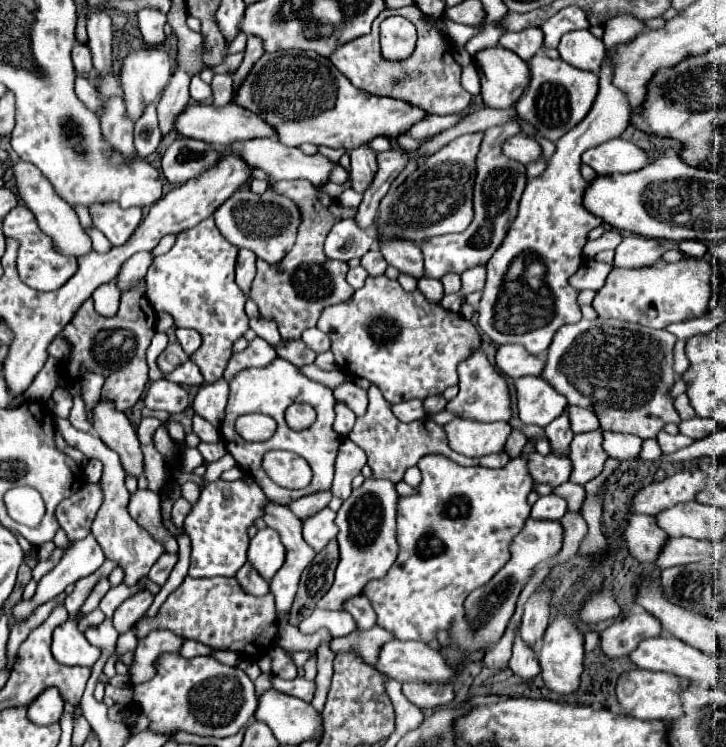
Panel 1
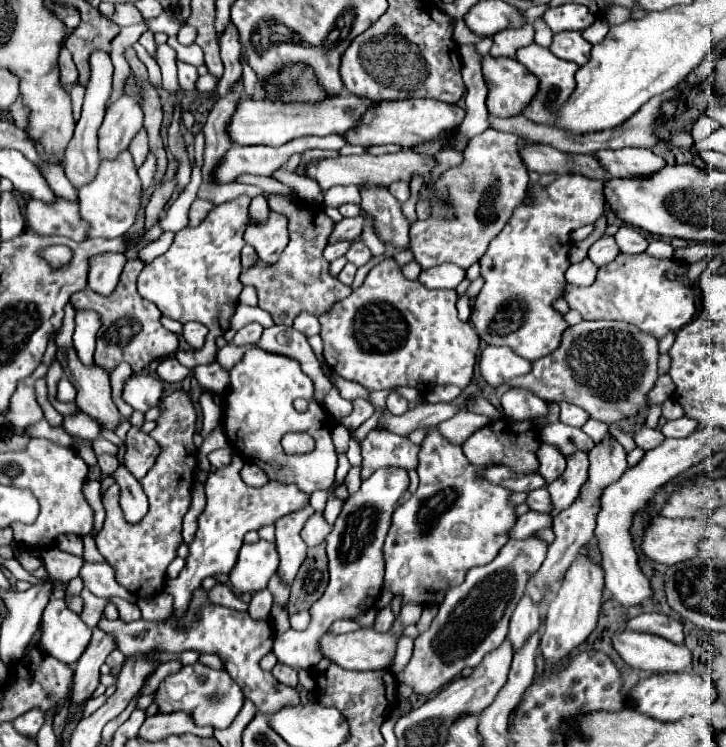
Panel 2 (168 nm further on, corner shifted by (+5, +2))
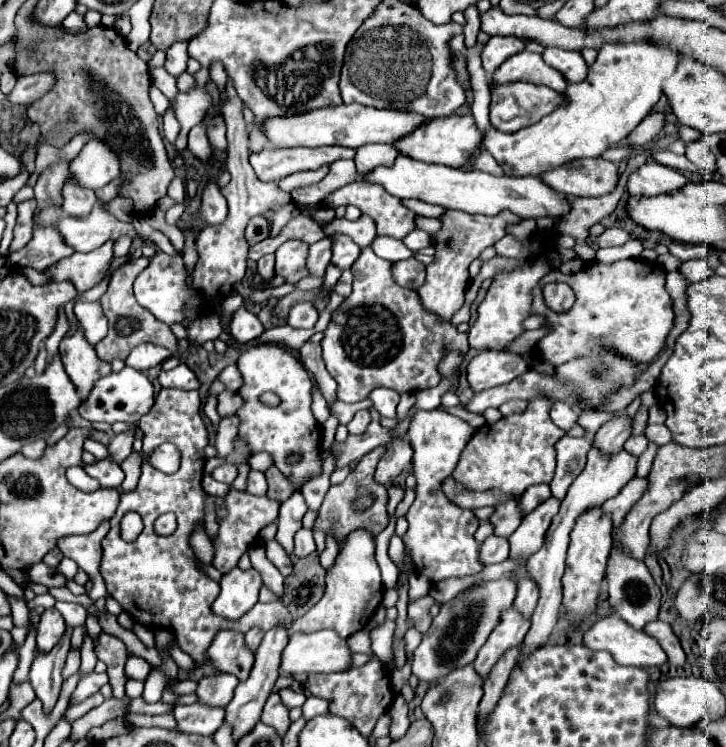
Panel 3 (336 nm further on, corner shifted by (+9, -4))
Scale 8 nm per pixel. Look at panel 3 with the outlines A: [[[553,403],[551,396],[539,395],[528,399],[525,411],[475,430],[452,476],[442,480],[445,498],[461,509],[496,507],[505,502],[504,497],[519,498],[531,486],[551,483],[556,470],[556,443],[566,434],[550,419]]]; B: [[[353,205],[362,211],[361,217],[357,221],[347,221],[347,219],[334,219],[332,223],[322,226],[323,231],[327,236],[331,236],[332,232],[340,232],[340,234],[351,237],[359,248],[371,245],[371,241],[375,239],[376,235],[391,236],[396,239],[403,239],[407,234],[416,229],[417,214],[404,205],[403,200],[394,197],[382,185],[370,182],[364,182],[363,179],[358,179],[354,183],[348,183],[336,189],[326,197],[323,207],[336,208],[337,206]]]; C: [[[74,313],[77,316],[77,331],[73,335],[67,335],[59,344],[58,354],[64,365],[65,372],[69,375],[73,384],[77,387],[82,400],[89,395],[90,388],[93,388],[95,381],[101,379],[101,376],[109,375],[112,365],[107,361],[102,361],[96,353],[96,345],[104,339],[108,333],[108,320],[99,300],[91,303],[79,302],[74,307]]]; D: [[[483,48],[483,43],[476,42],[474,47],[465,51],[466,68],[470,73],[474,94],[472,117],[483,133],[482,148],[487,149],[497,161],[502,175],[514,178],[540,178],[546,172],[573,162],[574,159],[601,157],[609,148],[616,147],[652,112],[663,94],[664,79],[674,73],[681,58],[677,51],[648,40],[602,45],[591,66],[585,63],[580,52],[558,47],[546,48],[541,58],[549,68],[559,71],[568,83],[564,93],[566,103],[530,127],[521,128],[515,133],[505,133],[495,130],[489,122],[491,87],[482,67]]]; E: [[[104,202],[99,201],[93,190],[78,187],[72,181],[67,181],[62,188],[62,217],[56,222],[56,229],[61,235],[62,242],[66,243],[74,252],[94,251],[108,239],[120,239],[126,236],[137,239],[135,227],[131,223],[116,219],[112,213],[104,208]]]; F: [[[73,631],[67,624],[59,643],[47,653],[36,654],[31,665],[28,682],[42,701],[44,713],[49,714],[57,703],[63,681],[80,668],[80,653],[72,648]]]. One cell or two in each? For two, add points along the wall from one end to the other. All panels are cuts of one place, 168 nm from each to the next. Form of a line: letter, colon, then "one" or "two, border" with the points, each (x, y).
A: two, border (452, 476), (455, 481), (459, 482), (466, 489), (474, 491), (494, 489), (503, 497)
B: two, border (362, 214), (367, 214), (374, 221), (377, 234)
C: two, border (78, 324), (82, 327), (84, 336), (94, 347)
D: two, border (588, 66), (587, 73), (582, 80), (568, 84)
E: two, border (97, 199), (90, 212), (83, 217), (69, 217), (63, 213)
F: two, border (72, 648), (67, 653), (65, 664), (62, 668), (61, 675), (64, 679)

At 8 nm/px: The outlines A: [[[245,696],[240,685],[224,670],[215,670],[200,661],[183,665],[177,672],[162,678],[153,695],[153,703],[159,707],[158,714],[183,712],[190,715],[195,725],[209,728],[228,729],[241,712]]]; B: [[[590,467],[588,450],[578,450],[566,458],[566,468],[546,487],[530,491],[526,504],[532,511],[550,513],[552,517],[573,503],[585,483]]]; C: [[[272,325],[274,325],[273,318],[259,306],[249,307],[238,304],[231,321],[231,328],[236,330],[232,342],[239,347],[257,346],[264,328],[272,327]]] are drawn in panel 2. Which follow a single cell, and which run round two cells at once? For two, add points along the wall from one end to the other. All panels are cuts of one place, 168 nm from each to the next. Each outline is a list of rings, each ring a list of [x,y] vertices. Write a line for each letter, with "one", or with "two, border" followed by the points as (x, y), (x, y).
A: one
B: two, border (546, 487), (553, 508), (549, 512)
C: two, border (264, 327), (258, 322), (251, 322), (236, 330)

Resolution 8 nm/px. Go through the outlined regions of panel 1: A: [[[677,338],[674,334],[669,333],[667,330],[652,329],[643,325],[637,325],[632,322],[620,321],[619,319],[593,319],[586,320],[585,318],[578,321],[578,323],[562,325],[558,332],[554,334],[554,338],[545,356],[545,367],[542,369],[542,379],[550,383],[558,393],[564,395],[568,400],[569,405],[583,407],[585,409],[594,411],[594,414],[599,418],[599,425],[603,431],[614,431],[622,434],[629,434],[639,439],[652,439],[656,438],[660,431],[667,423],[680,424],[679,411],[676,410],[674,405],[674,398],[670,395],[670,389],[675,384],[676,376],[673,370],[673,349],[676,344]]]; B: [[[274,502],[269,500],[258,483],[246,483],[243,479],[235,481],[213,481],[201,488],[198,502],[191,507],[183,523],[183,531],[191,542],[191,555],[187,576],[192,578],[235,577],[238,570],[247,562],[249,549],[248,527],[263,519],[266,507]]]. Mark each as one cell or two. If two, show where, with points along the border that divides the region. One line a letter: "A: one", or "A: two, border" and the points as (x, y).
A: one
B: one

